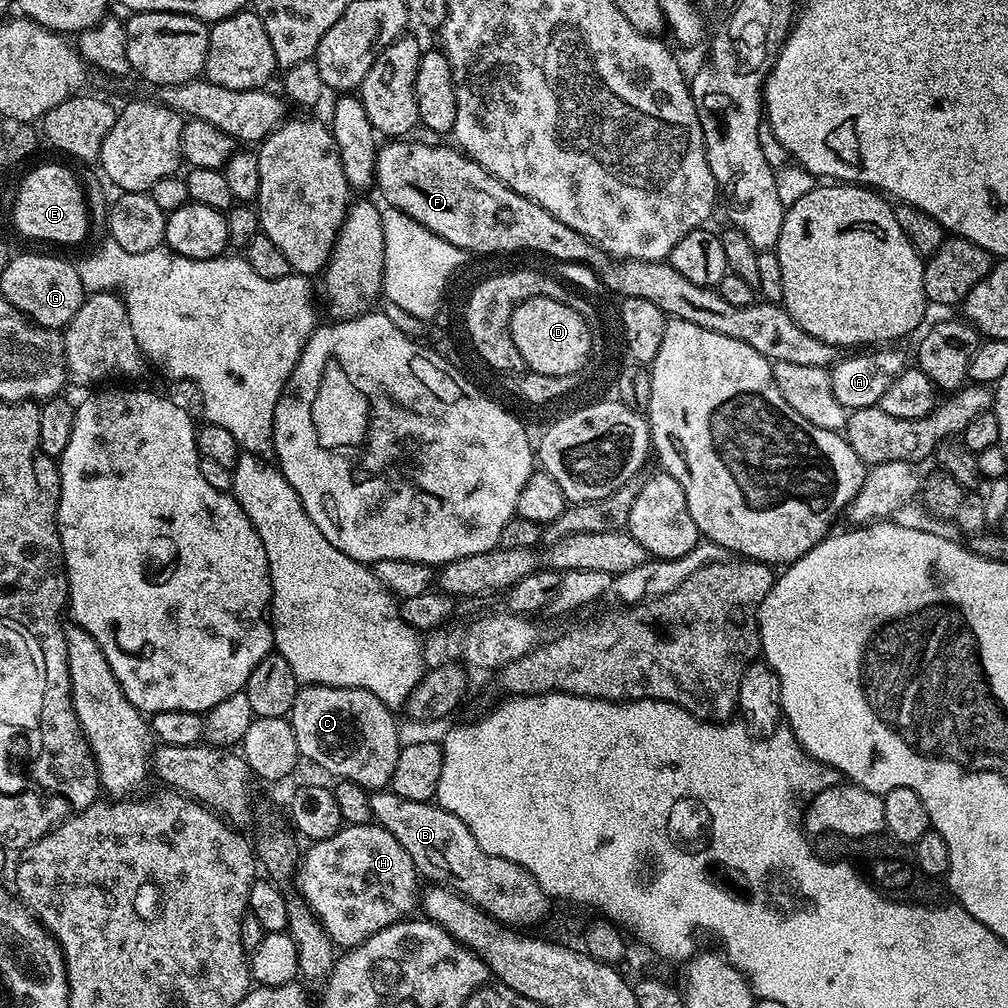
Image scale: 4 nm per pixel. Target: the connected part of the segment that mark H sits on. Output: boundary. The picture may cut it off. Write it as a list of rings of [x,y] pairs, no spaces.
[[[380,824],[343,825],[340,831],[323,840],[315,841],[297,865],[294,877],[299,897],[308,903],[317,920],[327,931],[333,943],[341,949],[355,948],[372,937],[378,930],[411,917],[417,909],[420,897],[420,875],[413,859],[401,843]]]

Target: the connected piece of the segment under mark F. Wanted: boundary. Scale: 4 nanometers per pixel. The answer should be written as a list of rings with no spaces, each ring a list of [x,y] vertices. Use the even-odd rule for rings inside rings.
[[[392,138],[387,142],[379,145],[376,154],[376,178],[375,187],[380,187],[380,192],[384,195],[384,204],[389,208],[396,208],[402,214],[406,214],[410,218],[414,218],[414,222],[418,222],[422,226],[426,226],[426,230],[430,230],[434,234],[438,234],[438,238],[442,238],[446,242],[450,242],[454,246],[458,246],[460,251],[465,254],[471,252],[481,252],[484,256],[492,256],[495,252],[514,252],[513,254],[531,254],[536,249],[543,249],[544,253],[554,258],[569,260],[571,263],[580,263],[588,265],[601,282],[608,288],[609,293],[620,297],[633,296],[634,298],[646,298],[646,302],[654,302],[654,306],[658,306],[664,311],[664,315],[669,318],[685,320],[686,322],[694,322],[694,326],[702,326],[706,330],[714,330],[718,334],[726,334],[726,338],[738,338],[738,342],[746,342],[746,346],[750,346],[750,350],[758,350],[758,354],[762,354],[769,362],[798,362],[798,366],[818,366],[819,368],[831,369],[837,360],[841,359],[841,349],[835,348],[830,342],[822,342],[822,338],[814,338],[814,334],[806,334],[806,330],[802,330],[802,326],[798,326],[798,322],[794,322],[794,318],[790,318],[790,314],[783,306],[776,302],[757,302],[750,306],[734,306],[731,302],[726,302],[726,298],[720,296],[719,291],[714,288],[703,288],[690,282],[690,278],[682,278],[682,274],[678,274],[678,270],[674,270],[674,266],[663,260],[618,260],[603,252],[601,248],[592,240],[588,240],[582,234],[578,234],[578,230],[570,230],[570,226],[566,226],[566,222],[562,222],[558,218],[554,218],[554,214],[550,214],[550,210],[546,210],[542,206],[538,206],[538,202],[534,202],[530,198],[526,198],[522,194],[518,194],[514,190],[510,190],[510,186],[506,186],[498,178],[494,178],[494,174],[490,174],[478,162],[474,162],[470,157],[465,156],[459,147],[451,146],[447,148],[444,144],[423,144],[420,140],[412,140],[416,138]]]

